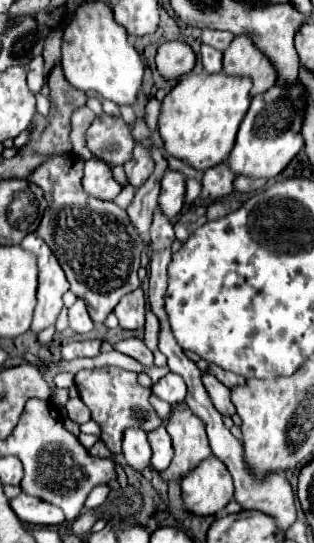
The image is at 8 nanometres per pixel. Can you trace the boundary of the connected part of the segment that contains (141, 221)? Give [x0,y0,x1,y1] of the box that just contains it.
[128,148,168,246]

